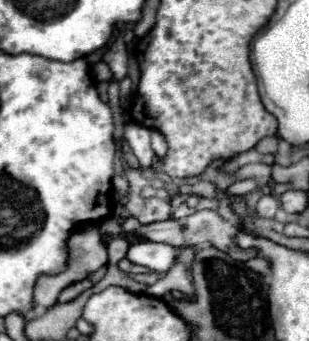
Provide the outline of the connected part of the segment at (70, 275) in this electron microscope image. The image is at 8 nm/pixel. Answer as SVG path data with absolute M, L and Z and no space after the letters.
M88 223L80 231L74 231L68 241L68 261L66 269L56 275L44 275L44 293L34 293L34 303L44 307L52 307L58 299L58 293L68 285L84 279L86 275L94 273L102 265L108 263L106 247L100 239L98 225Z

